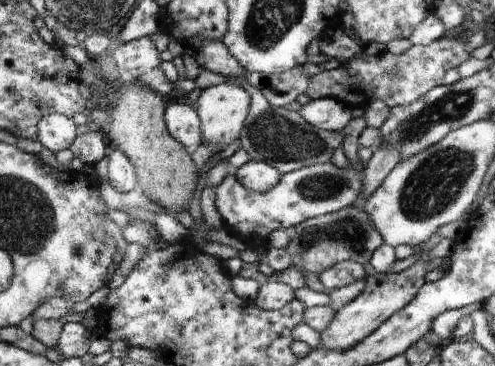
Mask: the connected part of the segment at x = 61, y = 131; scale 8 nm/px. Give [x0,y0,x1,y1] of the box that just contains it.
[37,113,77,154]

